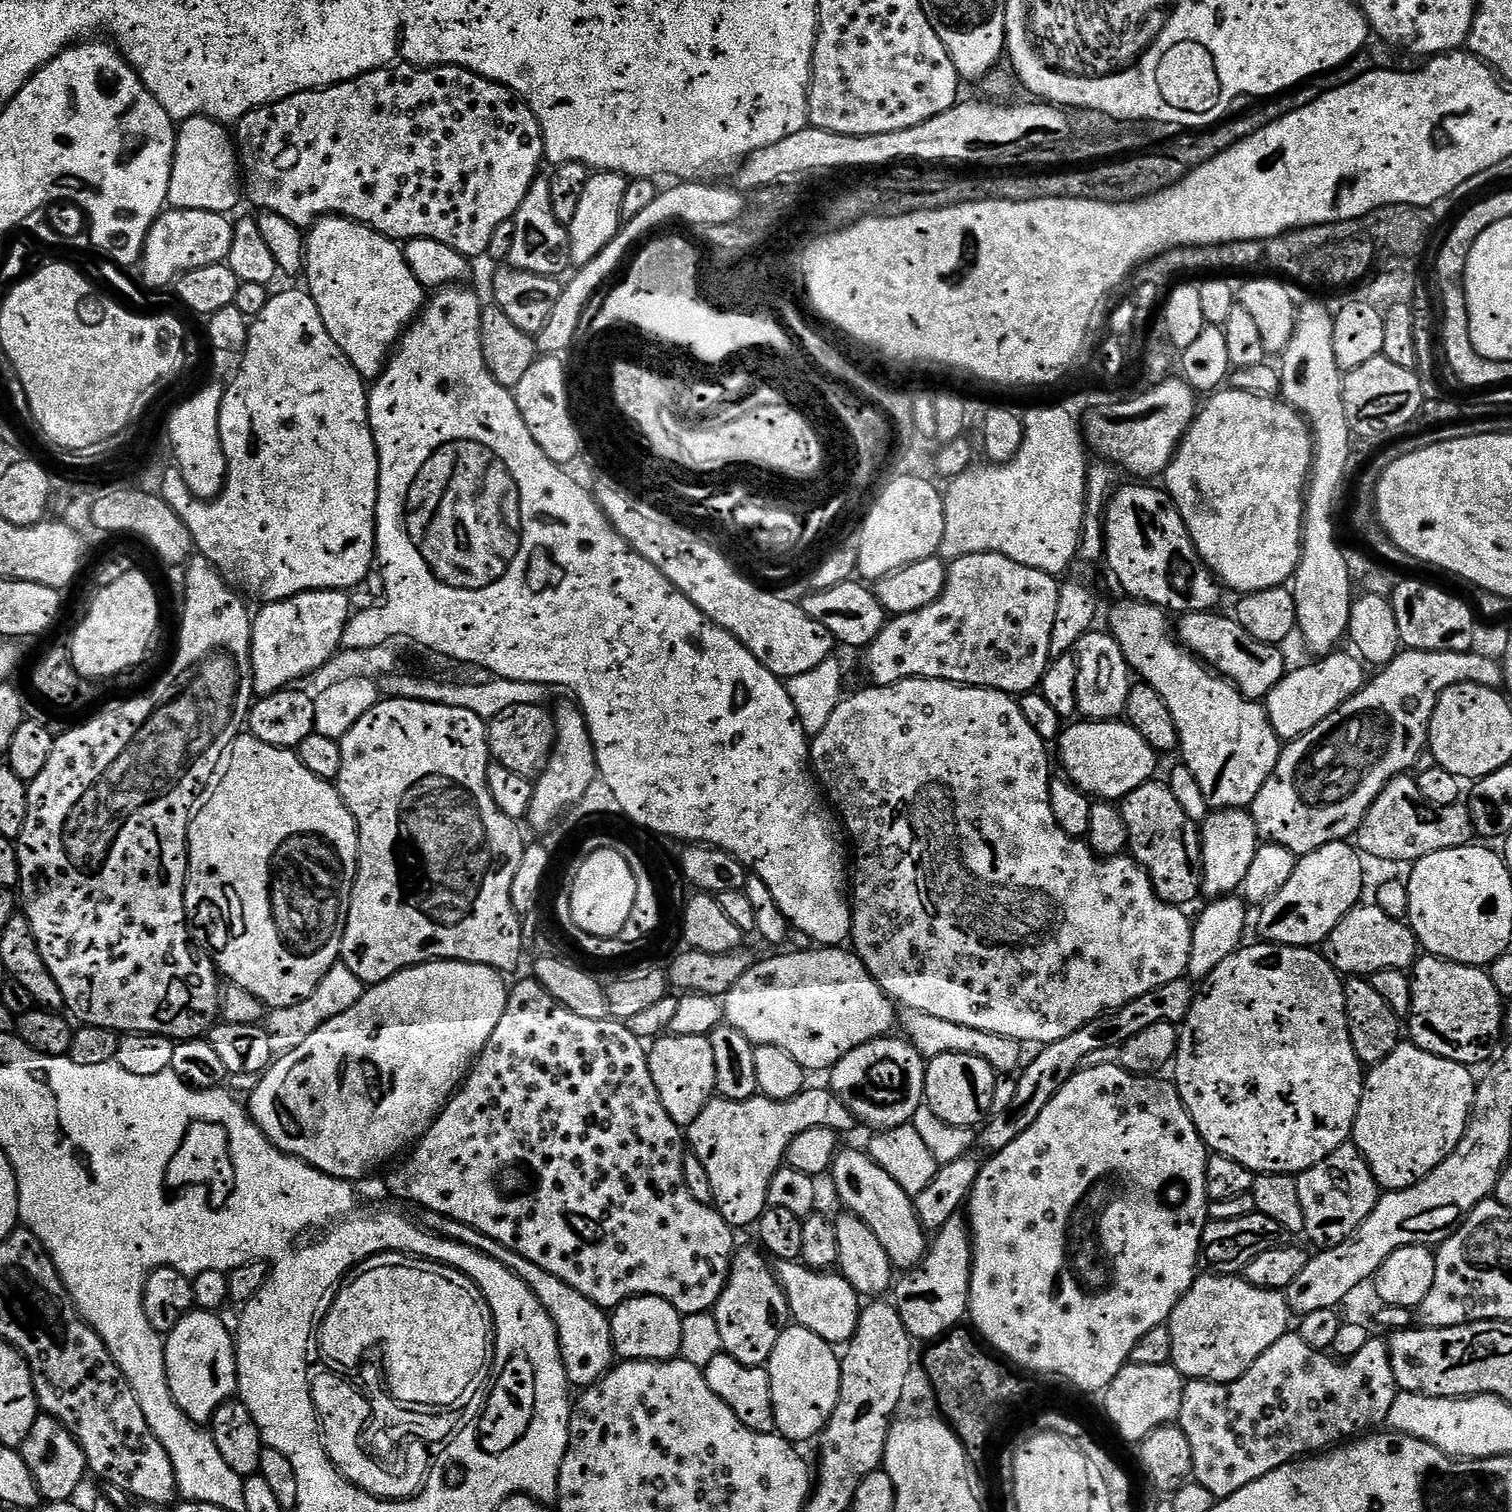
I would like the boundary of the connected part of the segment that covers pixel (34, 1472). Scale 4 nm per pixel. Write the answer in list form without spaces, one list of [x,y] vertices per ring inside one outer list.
[[[47,1414],[37,1415],[34,1426],[30,1426],[18,1451],[23,1456],[30,1474],[36,1479],[41,1497],[48,1502],[71,1501],[72,1495],[79,1490],[80,1483],[88,1472],[88,1463],[82,1446],[73,1438],[70,1430],[66,1430],[62,1422]]]

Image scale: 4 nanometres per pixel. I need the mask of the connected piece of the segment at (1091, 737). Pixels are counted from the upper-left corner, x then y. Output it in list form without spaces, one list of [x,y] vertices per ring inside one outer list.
[[[1085,720],[1063,729],[1058,737],[1063,775],[1085,796],[1100,802],[1120,802],[1138,786],[1149,783],[1156,772],[1158,753],[1127,722],[1115,720]]]

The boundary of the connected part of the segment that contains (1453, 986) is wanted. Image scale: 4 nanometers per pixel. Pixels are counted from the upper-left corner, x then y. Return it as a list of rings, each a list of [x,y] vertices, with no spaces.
[[[1424,954],[1412,965],[1410,979],[1412,1001],[1406,1032],[1412,1035],[1411,1043],[1450,1062],[1469,1066],[1493,1059],[1492,1047],[1501,1043],[1505,1005],[1483,967]]]

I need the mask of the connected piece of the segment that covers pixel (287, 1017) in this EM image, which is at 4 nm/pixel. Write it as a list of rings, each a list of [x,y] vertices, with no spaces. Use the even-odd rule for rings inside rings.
[[[337,962],[322,978],[322,982],[318,982],[318,986],[314,990],[314,994],[310,994],[310,998],[306,998],[294,1006],[271,1009],[267,1013],[262,1026],[270,1038],[270,1050],[274,1054],[283,1054],[302,1046],[302,1042],[306,1042],[306,1038],[310,1038],[310,1034],[314,1034],[314,1030],[318,1030],[323,1024],[330,1022],[330,1018],[338,1018],[338,1014],[346,1014],[346,1010],[350,1010],[350,1006],[354,1006],[364,997],[365,991],[366,986],[360,981],[358,974],[354,974],[354,970],[350,970],[350,966]]]

